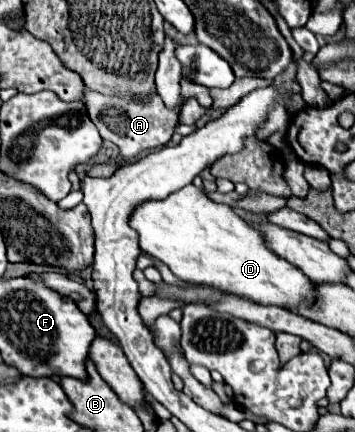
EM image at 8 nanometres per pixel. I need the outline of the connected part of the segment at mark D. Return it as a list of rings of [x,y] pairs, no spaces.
[[[186,185],[186,187],[170,193],[166,199],[160,199],[160,201],[144,201],[130,215],[130,227],[140,237],[140,249],[146,255],[168,265],[168,269],[176,277],[180,277],[182,281],[204,283],[204,285],[210,285],[216,289],[232,291],[234,295],[252,299],[260,305],[298,307],[298,305],[302,305],[314,297],[314,287],[312,287],[310,279],[300,269],[296,269],[288,261],[274,255],[266,247],[264,237],[254,227],[250,227],[244,219],[240,219],[232,211],[232,207],[210,201],[204,195],[204,191],[196,189],[194,185]]]

